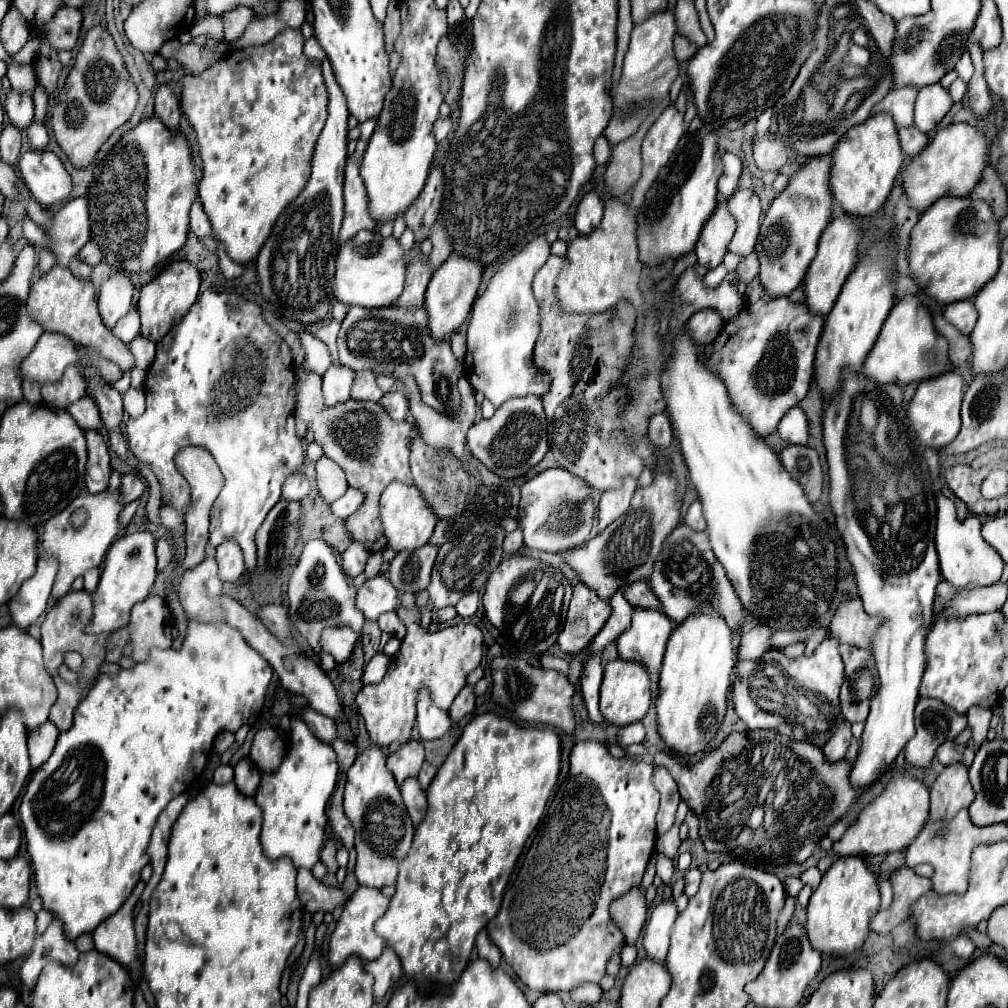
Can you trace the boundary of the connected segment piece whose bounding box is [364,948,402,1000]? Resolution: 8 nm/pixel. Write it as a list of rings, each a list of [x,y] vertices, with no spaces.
[[[384,948],[384,952],[376,960],[366,962],[364,970],[374,976],[374,998],[376,1000],[384,998],[390,986],[394,986],[402,976],[400,958],[396,956],[392,948]]]

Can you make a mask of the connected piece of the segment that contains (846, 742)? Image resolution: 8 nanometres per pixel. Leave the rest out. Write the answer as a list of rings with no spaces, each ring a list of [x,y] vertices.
[[[842,724],[836,734],[826,742],[826,746],[822,748],[824,756],[830,760],[830,762],[840,762],[844,756],[846,756],[846,750],[852,742],[852,732],[850,732],[850,724]]]

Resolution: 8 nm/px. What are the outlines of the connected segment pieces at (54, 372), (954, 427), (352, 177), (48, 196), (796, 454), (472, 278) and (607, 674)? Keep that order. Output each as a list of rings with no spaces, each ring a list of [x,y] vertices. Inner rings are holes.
[[[44,332],[18,370],[22,370],[22,380],[46,384],[46,382],[58,382],[66,366],[76,362],[78,362],[78,350],[76,344],[70,342],[70,338],[62,334]]]
[[[946,372],[946,374],[940,374],[938,378],[928,378],[926,382],[918,384],[916,394],[908,406],[908,418],[922,446],[940,450],[958,436],[960,424],[962,424],[960,420],[962,394],[964,394],[964,380],[958,372]]]
[[[348,158],[344,180],[344,222],[340,228],[340,242],[346,242],[360,230],[374,230],[374,220],[368,212],[368,196],[360,176],[360,162]]]
[[[28,150],[20,158],[20,170],[28,190],[44,208],[52,208],[68,200],[72,188],[70,174],[54,152]]]
[[[790,444],[780,452],[780,460],[784,468],[792,472],[792,476],[804,486],[810,502],[816,502],[820,498],[820,486],[824,486],[824,474],[818,452],[808,446]]]
[[[452,254],[434,274],[432,280],[426,288],[426,312],[428,312],[428,326],[430,326],[430,334],[436,340],[448,340],[452,336],[452,332],[456,332],[464,320],[468,318],[478,286],[480,286],[480,278],[482,278],[482,266],[470,258]]]
[[[616,658],[604,666],[604,680],[600,688],[600,712],[612,726],[626,726],[644,718],[650,706],[650,680],[640,662],[628,662]]]

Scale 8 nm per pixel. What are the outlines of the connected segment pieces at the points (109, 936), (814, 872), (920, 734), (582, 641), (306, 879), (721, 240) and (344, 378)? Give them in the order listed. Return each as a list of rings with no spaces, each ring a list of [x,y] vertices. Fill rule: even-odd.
[[[138,882],[134,888],[134,894],[120,906],[118,912],[114,912],[110,918],[106,918],[94,932],[94,944],[98,952],[104,952],[118,960],[120,964],[130,970],[132,978],[142,978],[142,962],[138,960],[138,948],[136,948],[136,930],[134,930],[134,906],[140,900],[140,894],[144,890],[146,882]]]
[[[816,866],[808,868],[808,870],[806,870],[806,872],[802,872],[802,876],[800,876],[800,880],[802,880],[804,884],[812,886],[812,888],[816,888],[816,886],[820,884],[820,878],[822,878],[822,874],[820,874],[820,870],[818,870]]]
[[[920,698],[916,704],[916,734],[904,748],[904,754],[908,750],[908,764],[918,768],[930,766],[936,748],[942,742],[946,742],[946,732],[948,740],[952,740],[966,726],[968,726],[966,714],[950,710],[950,706],[946,706],[938,698]]]
[[[576,584],[564,630],[558,636],[560,650],[564,654],[578,654],[588,648],[608,616],[610,604],[598,598],[592,590],[580,590],[580,586]]]
[[[298,870],[296,888],[302,906],[311,913],[332,912],[336,906],[342,906],[346,902],[346,896],[340,888],[326,886],[322,880],[314,878],[310,870]]]
[[[720,202],[714,214],[710,216],[710,220],[704,224],[700,240],[696,242],[694,252],[698,256],[698,264],[706,268],[716,268],[726,254],[734,230],[736,230],[736,220],[728,212],[726,204]]]
[[[330,366],[324,374],[322,390],[324,390],[324,400],[328,406],[334,406],[338,402],[346,402],[350,398],[350,388],[352,388],[354,372],[346,366]]]

